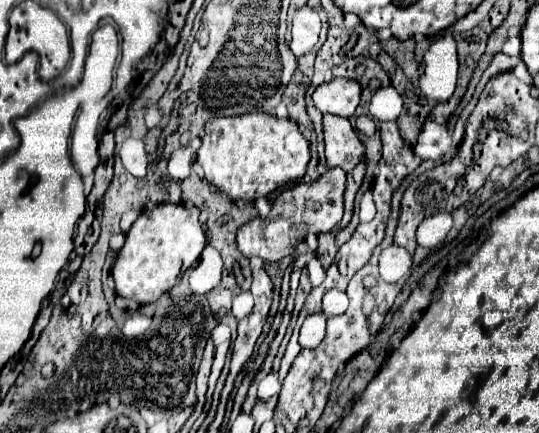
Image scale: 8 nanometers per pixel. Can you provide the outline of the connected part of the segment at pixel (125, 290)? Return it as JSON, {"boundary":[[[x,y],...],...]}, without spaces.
{"boundary":[[[162,203],[152,211],[144,211],[130,231],[126,233],[126,243],[120,249],[112,277],[116,283],[116,293],[126,299],[134,299],[140,305],[154,303],[162,293],[170,291],[178,283],[178,275],[200,257],[206,247],[206,235],[198,221],[196,207],[184,207],[174,203]]]}

